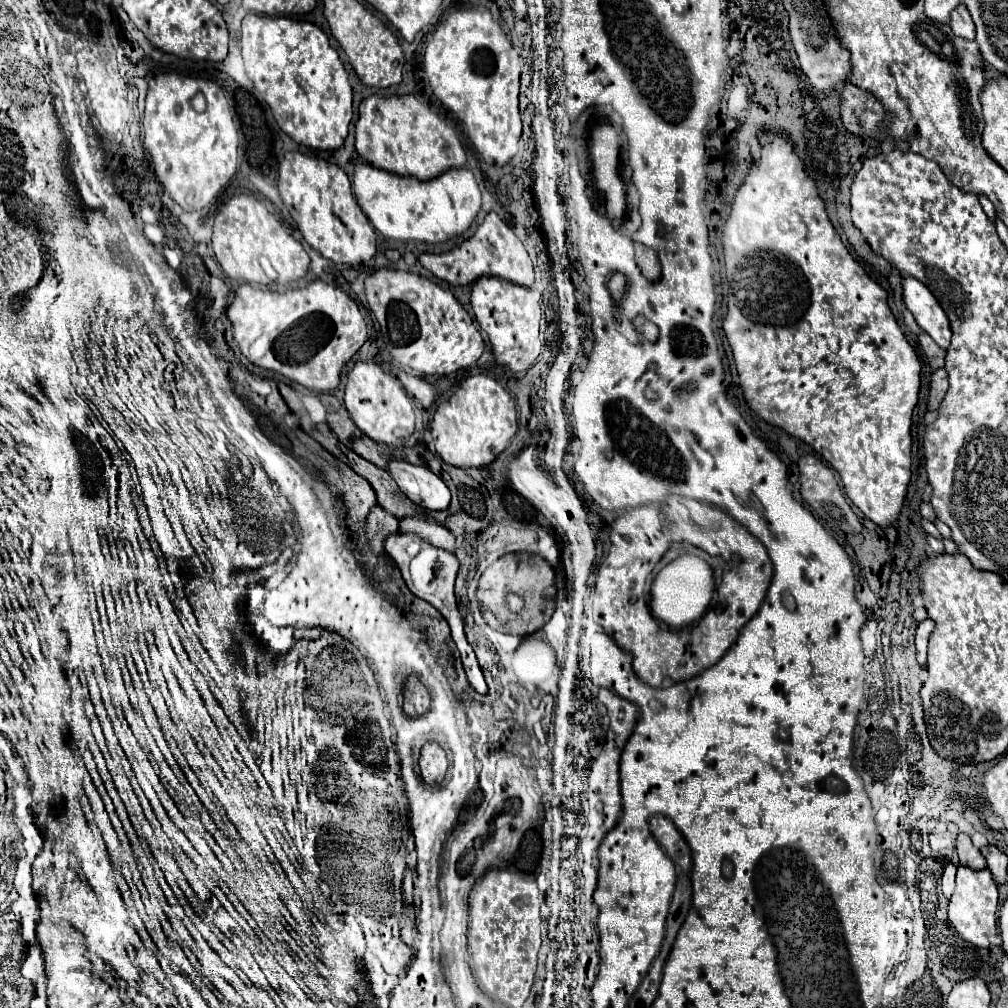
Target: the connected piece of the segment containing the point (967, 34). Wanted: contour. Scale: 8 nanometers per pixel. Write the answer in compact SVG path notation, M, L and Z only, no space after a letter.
M958 5L958 9L954 9L950 27L952 27L954 35L958 35L958 37L964 37L964 39L970 39L970 41L976 37L974 21L972 21L972 17L970 17L966 5Z

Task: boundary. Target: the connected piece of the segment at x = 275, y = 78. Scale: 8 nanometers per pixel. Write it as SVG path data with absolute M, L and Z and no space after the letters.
M248 13L242 19L240 43L248 77L272 109L280 129L300 145L322 151L340 149L354 115L352 87L328 37L308 21Z

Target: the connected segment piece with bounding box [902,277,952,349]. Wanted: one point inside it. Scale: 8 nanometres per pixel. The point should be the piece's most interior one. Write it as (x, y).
(921, 303)

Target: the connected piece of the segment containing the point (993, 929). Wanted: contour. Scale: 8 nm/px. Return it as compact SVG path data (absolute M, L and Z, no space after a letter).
M958 867L958 875L956 875L956 889L950 897L950 905L948 905L948 917L954 925L954 929L958 931L958 935L980 949L988 949L990 947L990 937L994 937L998 933L998 889L996 883L990 875L990 869L982 869L982 871L972 871L966 867Z

